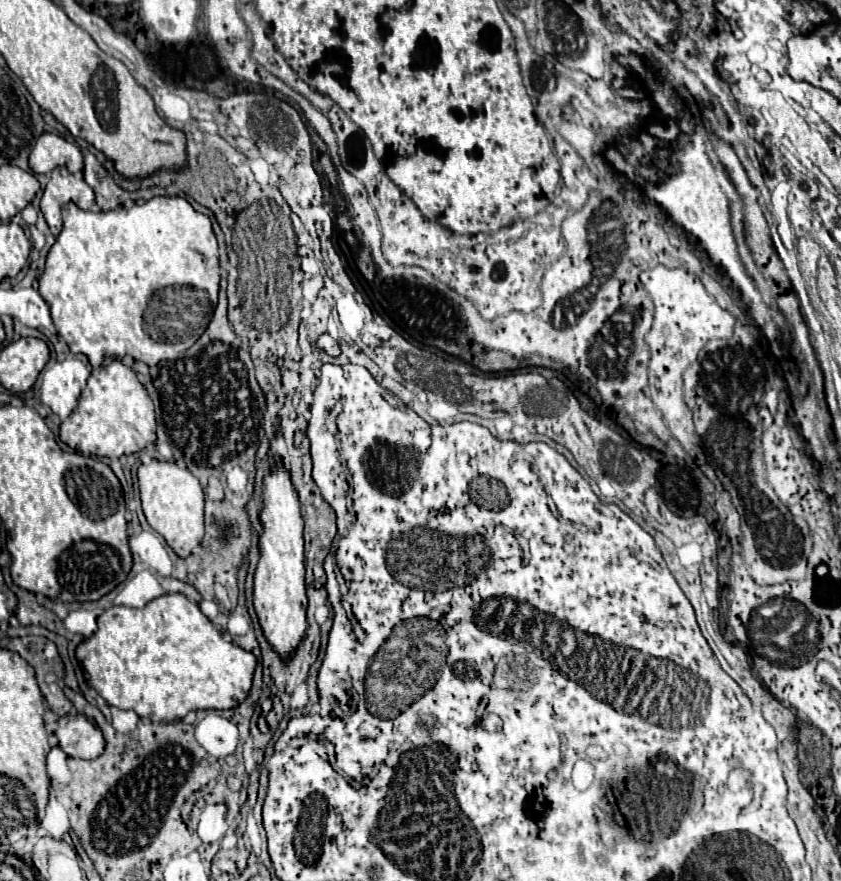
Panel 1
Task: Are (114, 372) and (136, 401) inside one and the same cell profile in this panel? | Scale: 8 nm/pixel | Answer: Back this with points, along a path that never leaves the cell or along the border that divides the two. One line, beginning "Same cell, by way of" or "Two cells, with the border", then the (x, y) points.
Same cell, by way of (120, 379), (130, 400)

